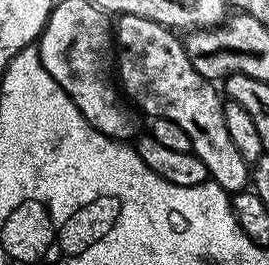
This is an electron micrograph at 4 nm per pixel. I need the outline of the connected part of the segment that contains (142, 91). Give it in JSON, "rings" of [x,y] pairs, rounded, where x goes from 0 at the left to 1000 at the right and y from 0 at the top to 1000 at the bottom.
{"rings":[[[450,60],[428,91],[428,272],[461,358],[513,392],[554,445],[602,438],[651,460],[710,521],[721,581],[755,596],[788,691],[855,732],[914,721],[933,694],[933,619],[907,604],[844,506],[836,392],[796,306],[762,302],[725,249],[710,249],[684,162],[591,83]]]}

